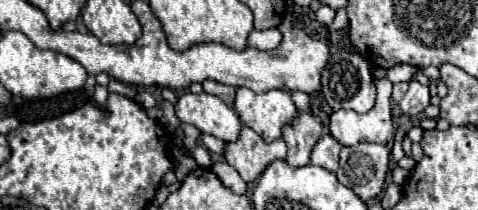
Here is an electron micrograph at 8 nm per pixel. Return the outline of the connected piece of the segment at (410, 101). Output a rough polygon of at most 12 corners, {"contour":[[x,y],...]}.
{"contour":[[415,78],[399,102],[403,114],[417,116],[429,106],[429,88]]}

